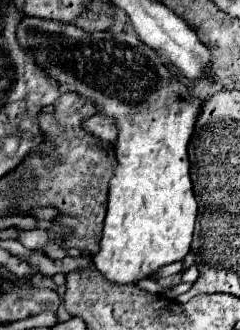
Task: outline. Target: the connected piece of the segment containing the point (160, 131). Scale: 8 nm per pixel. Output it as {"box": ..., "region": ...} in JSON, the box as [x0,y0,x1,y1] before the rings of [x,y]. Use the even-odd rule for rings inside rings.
{"box":[17,16,201,286],"region":[[[27,16],[17,28],[17,40],[21,42],[21,46],[31,50],[37,62],[45,66],[45,70],[49,70],[49,74],[53,74],[53,78],[57,78],[57,82],[61,82],[63,88],[93,100],[99,114],[111,116],[117,122],[119,164],[115,176],[111,178],[101,250],[93,256],[97,270],[113,284],[123,286],[137,284],[145,278],[153,278],[153,274],[159,268],[183,260],[189,254],[197,218],[197,202],[189,178],[187,146],[193,134],[193,122],[197,122],[197,110],[201,110],[201,100],[193,98],[187,92],[185,84],[181,84],[179,80],[171,80],[169,68],[161,62],[157,52],[145,46],[135,34],[87,34],[71,24]]]}

